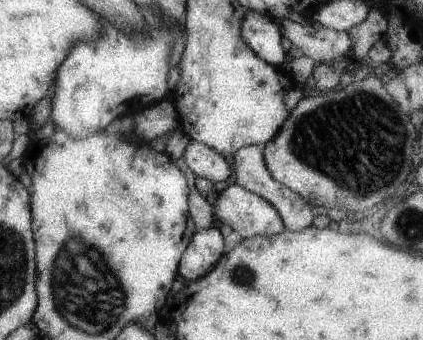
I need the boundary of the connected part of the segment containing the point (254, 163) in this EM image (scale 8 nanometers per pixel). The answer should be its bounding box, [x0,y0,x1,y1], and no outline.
[232,145,316,231]

